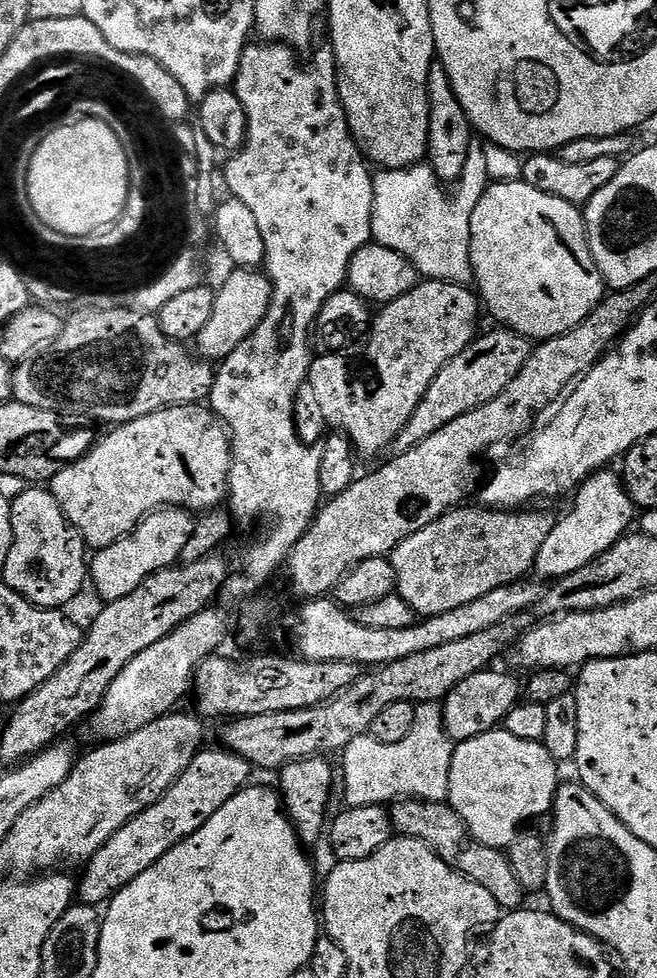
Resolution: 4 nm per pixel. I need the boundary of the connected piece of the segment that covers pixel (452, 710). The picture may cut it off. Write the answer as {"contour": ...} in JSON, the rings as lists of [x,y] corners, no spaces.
{"contour":[[[485,670],[458,682],[454,690],[444,697],[445,733],[453,742],[478,738],[482,734],[499,729],[504,720],[522,700],[522,684],[504,672]]]}

